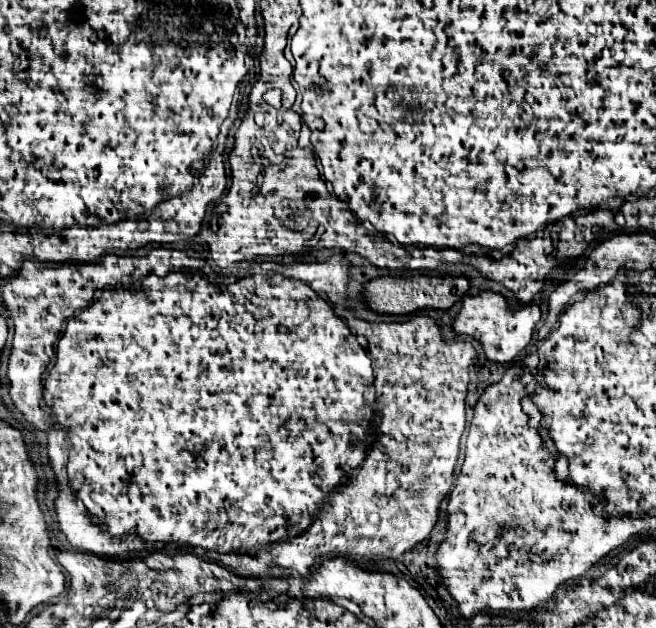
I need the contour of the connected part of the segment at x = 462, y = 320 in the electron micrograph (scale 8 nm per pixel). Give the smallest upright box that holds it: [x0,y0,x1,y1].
[453,292,541,364]

